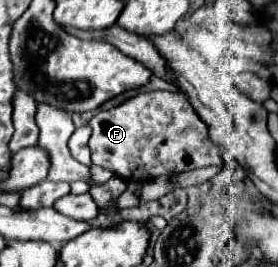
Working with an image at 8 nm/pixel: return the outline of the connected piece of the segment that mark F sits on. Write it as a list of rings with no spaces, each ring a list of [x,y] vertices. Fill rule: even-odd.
[[[183,91],[139,93],[113,109],[99,111],[89,121],[89,125],[93,129],[93,135],[89,139],[93,163],[117,173],[119,177],[123,177],[127,181],[147,181],[147,179],[153,179],[153,177],[159,177],[159,175],[165,175],[171,171],[181,173],[181,171],[191,171],[191,169],[199,169],[199,167],[207,167],[207,165],[223,165],[221,147],[209,139],[207,125],[201,121],[201,117],[197,115],[197,111],[193,109],[193,105],[189,103],[189,99],[185,97]]]

